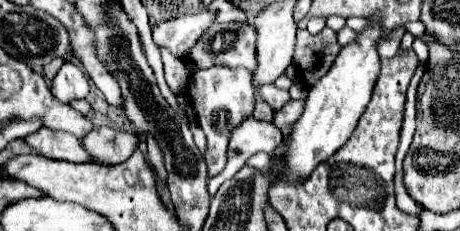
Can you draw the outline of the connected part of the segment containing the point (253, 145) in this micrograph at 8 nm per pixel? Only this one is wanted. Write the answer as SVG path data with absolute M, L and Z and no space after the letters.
M248 117L246 121L242 121L242 125L232 131L228 163L226 163L224 171L208 181L210 197L216 195L218 187L224 181L232 179L240 171L240 167L246 163L248 157L252 157L258 151L272 153L280 143L282 143L282 131L274 123L256 121L254 117Z

